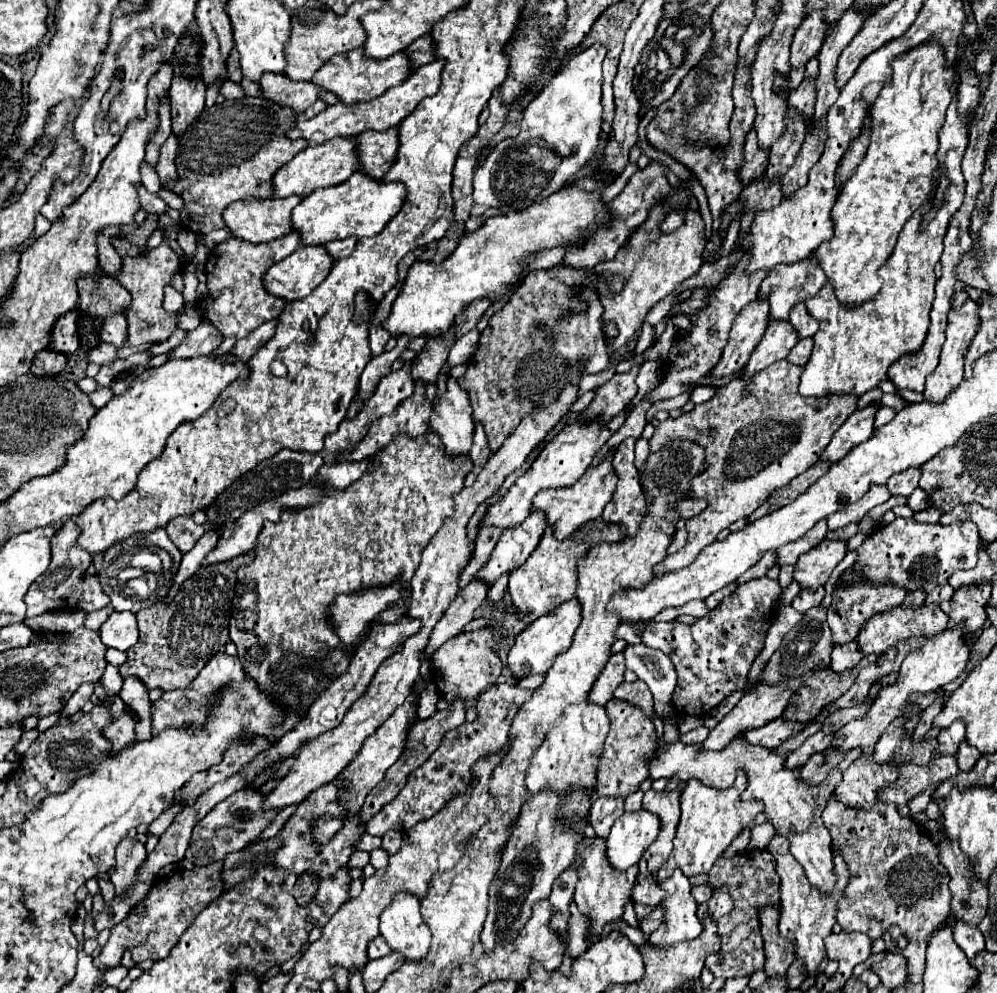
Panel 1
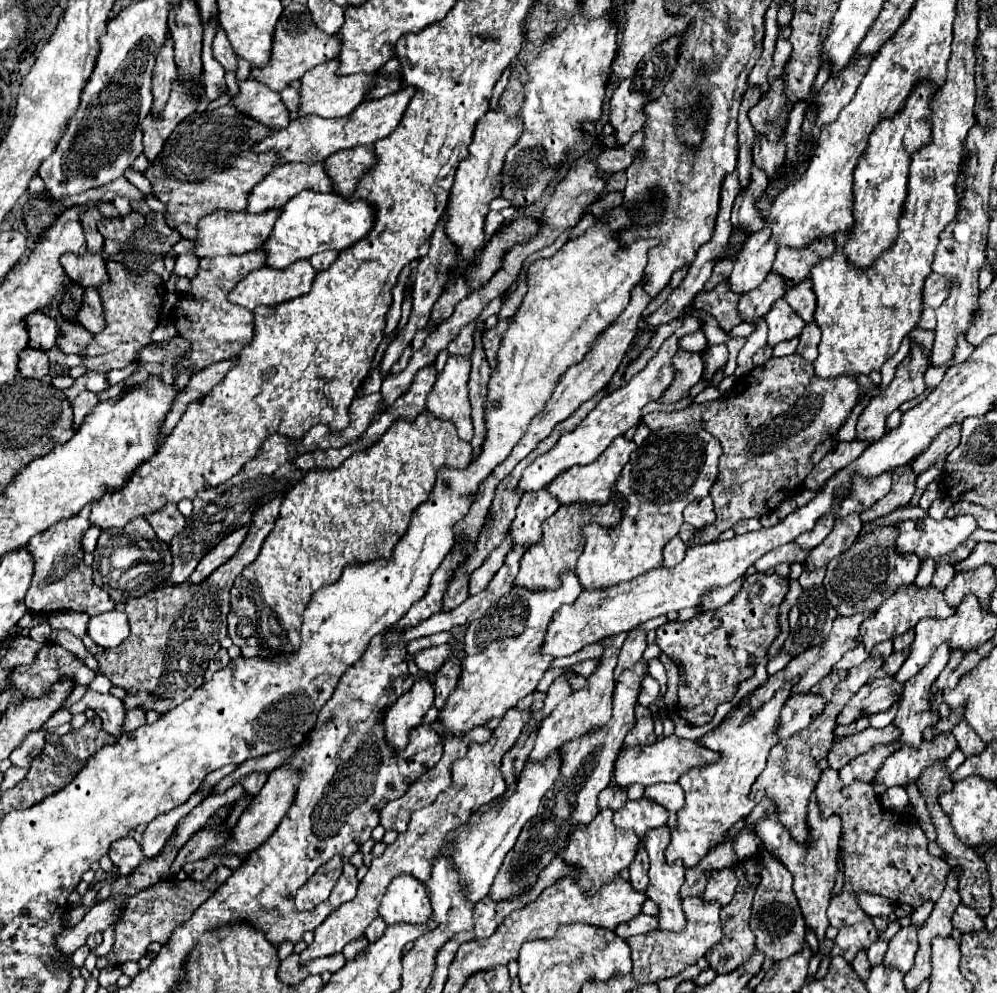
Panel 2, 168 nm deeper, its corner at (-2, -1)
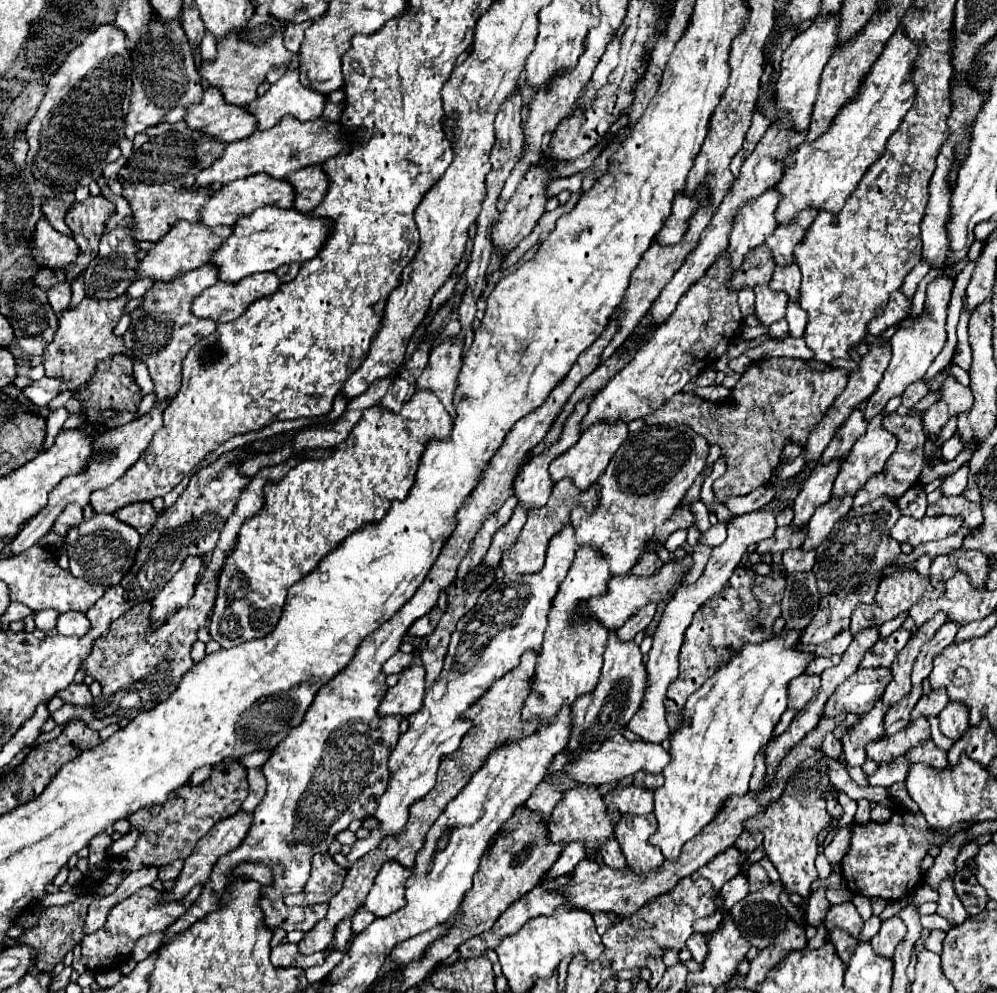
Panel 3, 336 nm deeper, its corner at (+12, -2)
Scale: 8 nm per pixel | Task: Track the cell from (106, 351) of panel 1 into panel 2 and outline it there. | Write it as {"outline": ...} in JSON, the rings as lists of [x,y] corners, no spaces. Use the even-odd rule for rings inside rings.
{"outline":[[[61,318],[57,348],[63,354],[77,354],[91,342],[91,332],[87,332],[79,322],[71,318]]]}

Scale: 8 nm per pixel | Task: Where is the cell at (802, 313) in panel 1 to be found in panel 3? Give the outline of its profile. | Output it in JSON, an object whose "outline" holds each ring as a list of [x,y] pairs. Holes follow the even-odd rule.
{"outline":[[[789,265],[789,269],[775,269],[773,281],[769,283],[769,289],[773,291],[785,291],[789,295],[789,301],[799,299],[799,287],[801,287],[801,271],[797,265]]]}

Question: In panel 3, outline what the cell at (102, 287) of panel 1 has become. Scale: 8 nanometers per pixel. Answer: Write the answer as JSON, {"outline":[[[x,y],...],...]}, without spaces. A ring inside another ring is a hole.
{"outline":[[[45,219],[37,223],[31,247],[33,247],[31,255],[35,257],[35,261],[41,267],[49,267],[49,269],[65,269],[79,255],[79,247],[73,241],[73,237],[65,237],[57,233]]]}

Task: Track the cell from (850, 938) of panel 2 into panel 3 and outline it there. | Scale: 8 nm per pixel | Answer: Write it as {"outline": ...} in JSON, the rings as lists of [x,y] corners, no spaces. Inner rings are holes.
{"outline":[[[849,901],[849,903],[841,903],[841,905],[833,905],[825,917],[825,929],[827,929],[827,939],[829,939],[829,933],[833,929],[843,929],[847,931],[851,937],[857,937],[861,933],[861,927],[863,927],[863,919],[861,915],[857,913],[855,905]]]}

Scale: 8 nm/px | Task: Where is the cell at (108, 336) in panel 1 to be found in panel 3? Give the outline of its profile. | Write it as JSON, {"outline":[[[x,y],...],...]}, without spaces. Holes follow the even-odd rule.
{"outline":[[[67,283],[55,285],[55,287],[47,293],[49,303],[51,303],[51,307],[53,307],[53,311],[55,311],[57,315],[61,315],[63,311],[69,309],[69,305],[71,305],[71,295],[73,295],[73,291],[71,291],[71,285],[67,285]]]}

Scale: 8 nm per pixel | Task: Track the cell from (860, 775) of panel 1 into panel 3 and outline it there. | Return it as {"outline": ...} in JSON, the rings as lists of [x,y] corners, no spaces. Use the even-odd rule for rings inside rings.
{"outline":[[[877,701],[877,705],[867,715],[863,715],[863,719],[847,735],[841,737],[843,755],[839,761],[845,761],[847,767],[863,767],[863,763],[867,761],[865,747],[885,735],[883,731],[885,713],[887,713],[885,705]]]}

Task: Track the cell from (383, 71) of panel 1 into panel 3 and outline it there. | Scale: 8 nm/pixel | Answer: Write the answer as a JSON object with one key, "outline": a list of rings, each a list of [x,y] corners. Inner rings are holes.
{"outline":[[[287,69],[287,73],[269,87],[269,91],[249,103],[249,111],[257,117],[259,129],[277,125],[285,115],[293,115],[299,121],[319,119],[327,95],[313,91],[299,81],[299,69]]]}

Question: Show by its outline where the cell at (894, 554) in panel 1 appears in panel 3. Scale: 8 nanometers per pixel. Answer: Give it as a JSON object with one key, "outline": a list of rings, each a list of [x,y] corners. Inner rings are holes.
{"outline":[[[899,517],[899,521],[891,529],[891,537],[899,543],[909,543],[913,547],[935,541],[935,539],[945,539],[951,533],[955,533],[963,525],[961,517],[923,517],[923,519],[913,519],[913,517]]]}

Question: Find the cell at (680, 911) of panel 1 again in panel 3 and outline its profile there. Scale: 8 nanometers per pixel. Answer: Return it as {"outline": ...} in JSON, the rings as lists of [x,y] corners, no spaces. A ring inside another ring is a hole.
{"outline":[[[625,815],[617,823],[617,841],[621,845],[623,855],[627,857],[627,865],[639,877],[647,877],[657,871],[665,857],[661,849],[649,843],[649,837],[657,831],[657,819],[653,817],[635,817]]]}

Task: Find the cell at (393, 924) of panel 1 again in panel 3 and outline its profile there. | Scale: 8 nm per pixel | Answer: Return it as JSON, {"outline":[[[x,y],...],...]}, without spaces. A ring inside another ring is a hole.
{"outline":[[[389,861],[381,867],[369,895],[365,901],[365,909],[371,911],[375,917],[387,917],[401,907],[405,907],[405,881],[409,877],[409,869]]]}

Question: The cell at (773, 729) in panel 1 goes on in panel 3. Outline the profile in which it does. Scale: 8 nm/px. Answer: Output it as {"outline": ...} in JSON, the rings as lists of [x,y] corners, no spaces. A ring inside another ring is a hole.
{"outline":[[[795,677],[789,683],[789,707],[801,711],[819,689],[819,677]]]}

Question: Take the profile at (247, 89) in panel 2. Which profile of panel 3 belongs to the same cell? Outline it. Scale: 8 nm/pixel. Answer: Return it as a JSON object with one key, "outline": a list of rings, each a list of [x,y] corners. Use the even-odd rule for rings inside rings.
{"outline":[[[217,87],[205,89],[201,105],[189,107],[185,121],[191,129],[201,129],[227,143],[247,139],[257,131],[257,119],[245,107],[227,103]]]}

